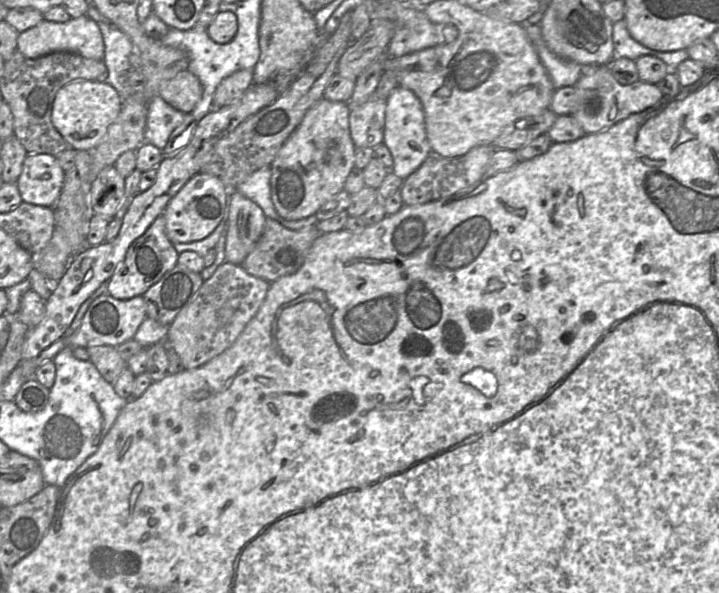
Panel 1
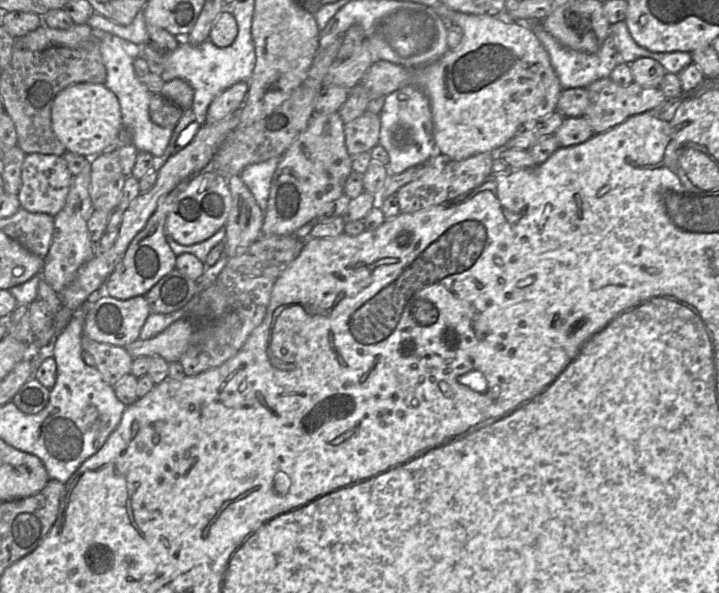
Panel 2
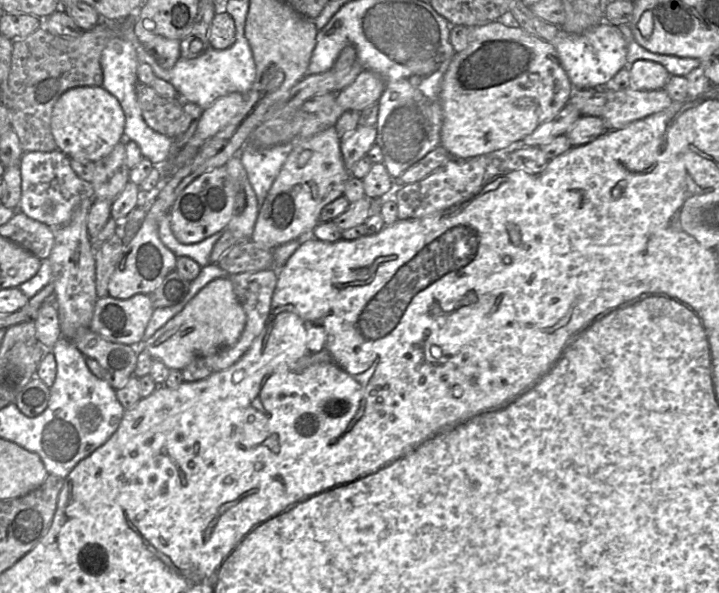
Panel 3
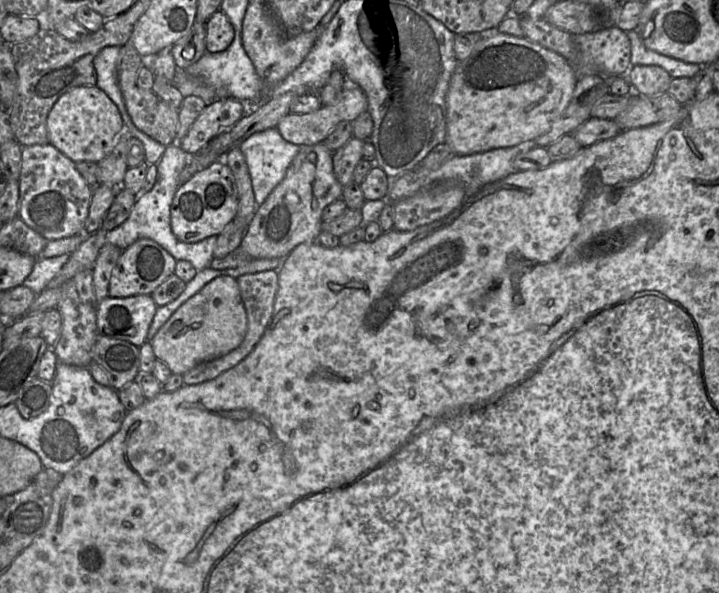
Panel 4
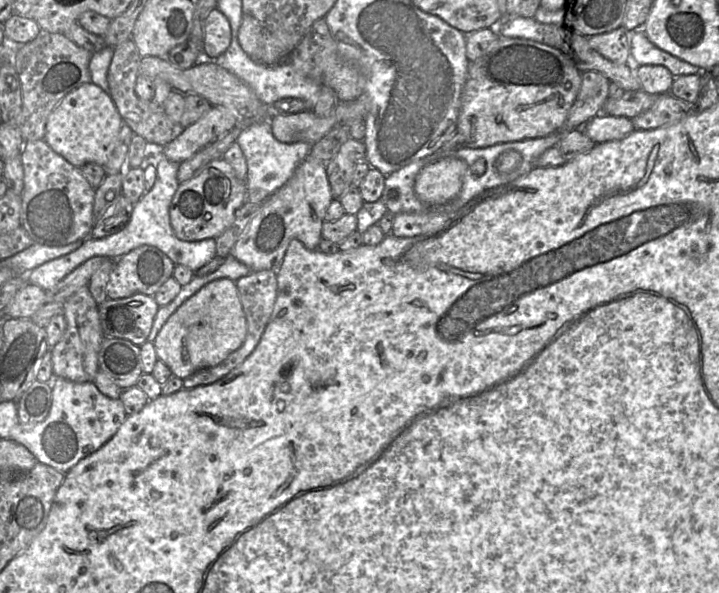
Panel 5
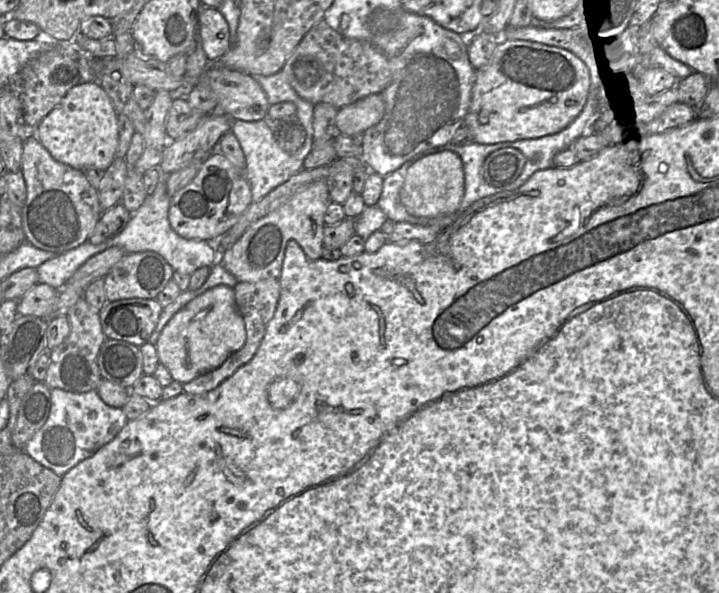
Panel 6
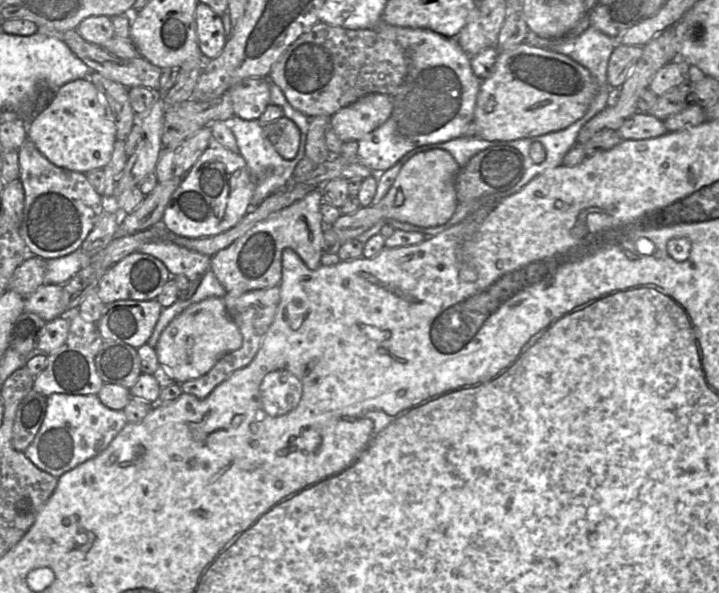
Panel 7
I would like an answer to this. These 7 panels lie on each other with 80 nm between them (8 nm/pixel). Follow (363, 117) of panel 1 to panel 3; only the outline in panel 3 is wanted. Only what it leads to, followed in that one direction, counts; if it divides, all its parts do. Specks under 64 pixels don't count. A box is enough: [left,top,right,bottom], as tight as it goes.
[341,125,376,172]

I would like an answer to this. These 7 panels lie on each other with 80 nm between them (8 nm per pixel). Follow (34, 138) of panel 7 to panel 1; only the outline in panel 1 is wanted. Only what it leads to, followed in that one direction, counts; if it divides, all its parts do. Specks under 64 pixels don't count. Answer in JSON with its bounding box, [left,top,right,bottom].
[52,79,122,151]

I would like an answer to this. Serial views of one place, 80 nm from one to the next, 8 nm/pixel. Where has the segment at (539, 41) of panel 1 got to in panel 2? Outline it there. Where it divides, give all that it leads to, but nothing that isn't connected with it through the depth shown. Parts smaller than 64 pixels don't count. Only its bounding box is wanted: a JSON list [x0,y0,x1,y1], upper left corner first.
[525,22,620,89]

